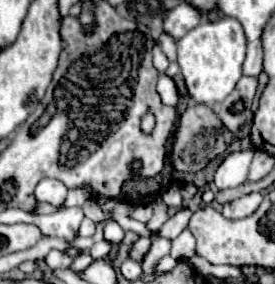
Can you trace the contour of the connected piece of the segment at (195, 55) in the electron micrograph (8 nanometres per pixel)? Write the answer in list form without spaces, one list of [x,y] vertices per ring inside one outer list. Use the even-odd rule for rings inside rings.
[[[221,17],[217,21],[201,21],[193,31],[177,41],[177,63],[181,67],[187,93],[195,103],[215,105],[221,103],[241,79],[241,67],[245,59],[245,33],[237,19]]]

